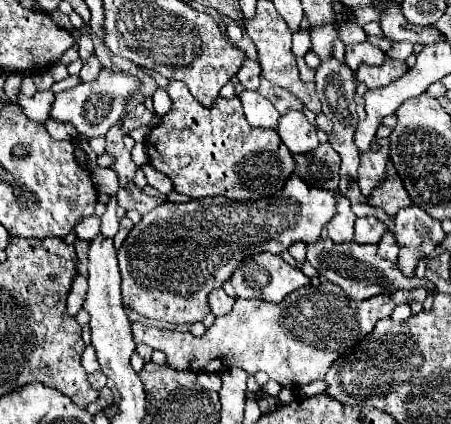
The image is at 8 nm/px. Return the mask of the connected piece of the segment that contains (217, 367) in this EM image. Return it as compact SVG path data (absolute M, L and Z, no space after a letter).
M328 281L324 285L306 285L284 297L282 303L270 303L262 299L236 299L232 313L218 317L202 337L192 337L190 331L170 331L142 323L132 323L132 335L136 344L164 351L166 365L170 369L194 373L224 373L230 371L230 367L240 367L248 375L264 371L282 387L294 389L316 379L324 379L328 369L338 359L338 353L354 347L354 341L366 337L374 329L378 319L390 317L396 305L424 299L424 289L413 289L396 291L392 295L378 295L354 303L346 299L346 293L338 285Z

